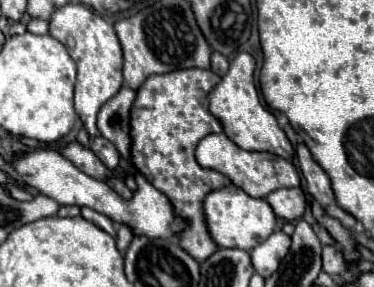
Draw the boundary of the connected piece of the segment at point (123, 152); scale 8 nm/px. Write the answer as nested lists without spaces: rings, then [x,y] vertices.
[[[121,87],[115,97],[111,97],[99,111],[97,117],[97,129],[105,139],[109,139],[119,155],[127,161],[129,159],[129,147],[131,147],[131,137],[129,137],[129,113],[131,113],[131,103],[135,101],[135,91],[129,87]]]

